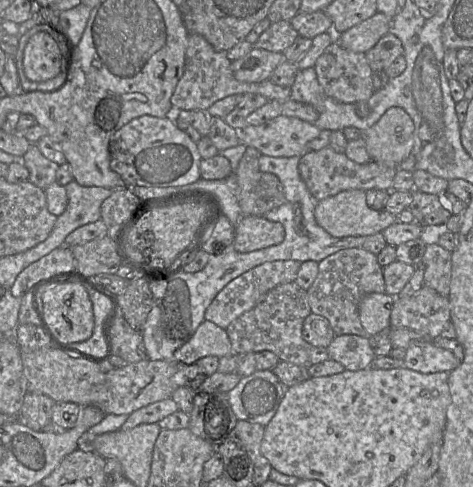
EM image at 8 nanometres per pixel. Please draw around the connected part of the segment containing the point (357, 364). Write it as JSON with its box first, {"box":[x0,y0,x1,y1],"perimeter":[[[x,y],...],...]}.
{"box":[328,334,375,371],"perimeter":[[[355,334],[336,335],[328,346],[328,353],[330,359],[350,371],[371,367],[375,358],[370,339]]]}

